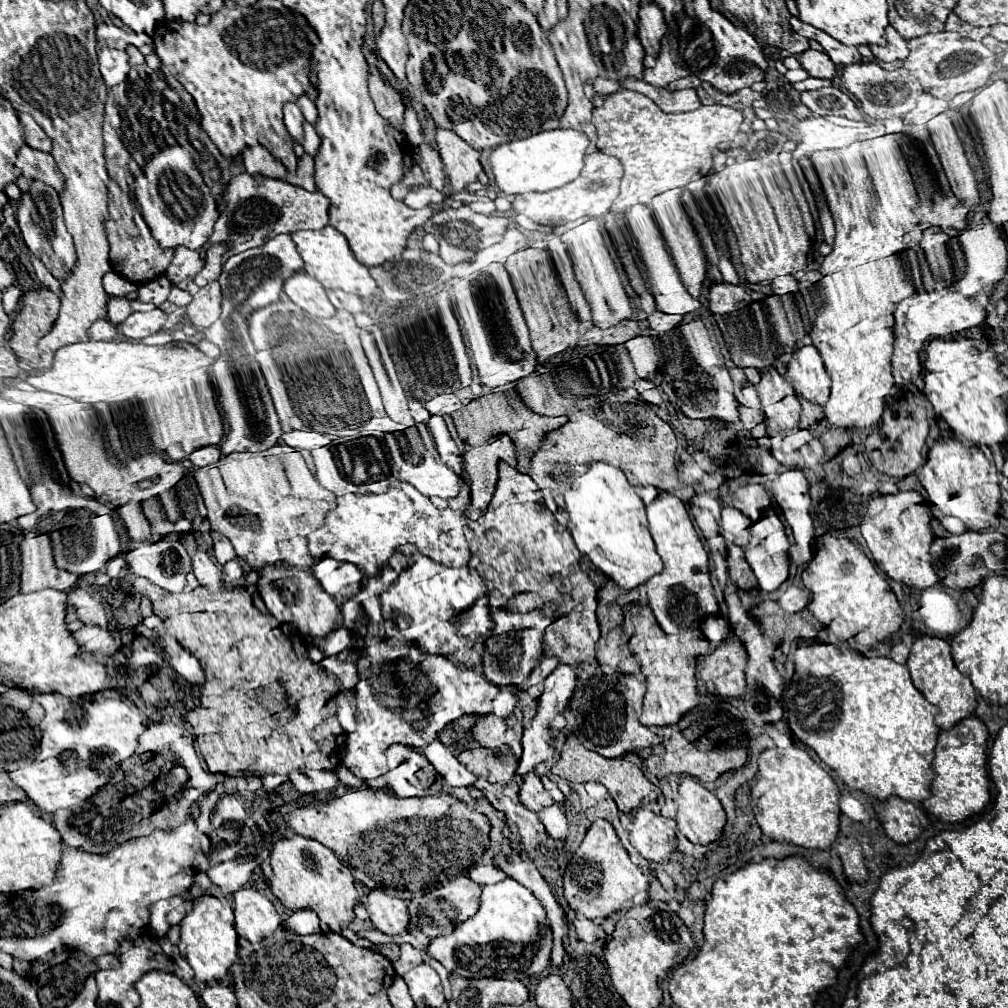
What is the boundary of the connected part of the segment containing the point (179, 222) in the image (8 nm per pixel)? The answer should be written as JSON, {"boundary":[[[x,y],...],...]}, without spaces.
{"boundary":[[[179,145],[165,147],[157,155],[149,157],[145,167],[141,167],[139,175],[135,177],[135,197],[143,213],[143,219],[151,229],[151,235],[163,249],[175,249],[179,245],[189,249],[201,249],[209,241],[213,225],[219,217],[217,203],[211,197],[207,185],[203,183],[201,173],[195,169],[191,153],[187,153]]]}

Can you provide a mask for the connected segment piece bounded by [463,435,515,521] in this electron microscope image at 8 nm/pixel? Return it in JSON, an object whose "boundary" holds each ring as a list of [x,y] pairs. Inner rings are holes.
{"boundary":[[[501,435],[491,443],[471,447],[463,455],[465,471],[471,479],[471,503],[467,507],[471,521],[477,521],[487,511],[487,505],[495,493],[497,465],[501,457],[515,457],[513,441],[507,435]]]}

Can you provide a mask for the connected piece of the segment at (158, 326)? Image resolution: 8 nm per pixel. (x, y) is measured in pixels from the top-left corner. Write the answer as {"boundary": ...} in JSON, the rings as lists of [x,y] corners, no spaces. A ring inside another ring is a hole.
{"boundary":[[[153,309],[149,313],[131,313],[121,323],[119,329],[129,339],[143,339],[161,331],[165,321],[167,321],[167,313],[163,313],[161,309]]]}

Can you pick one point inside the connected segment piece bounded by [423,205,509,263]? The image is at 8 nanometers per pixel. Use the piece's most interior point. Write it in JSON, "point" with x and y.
{"point":[467,231]}

